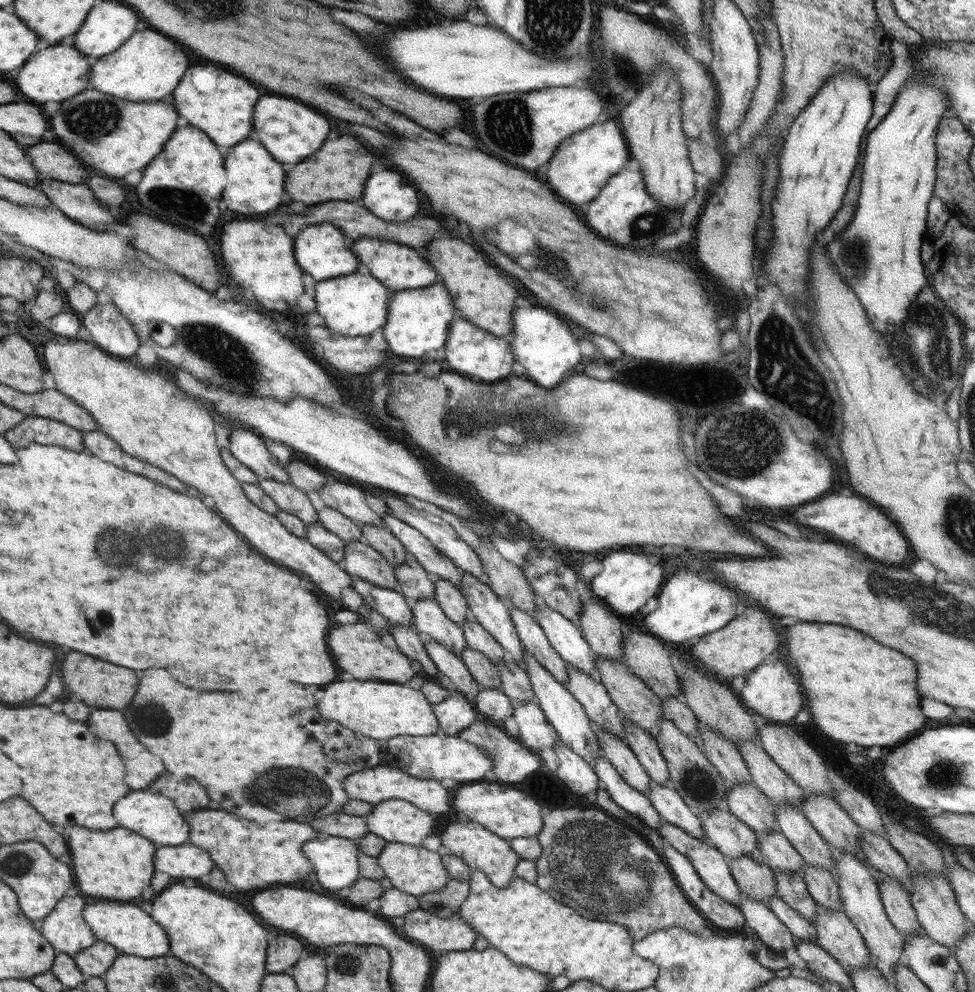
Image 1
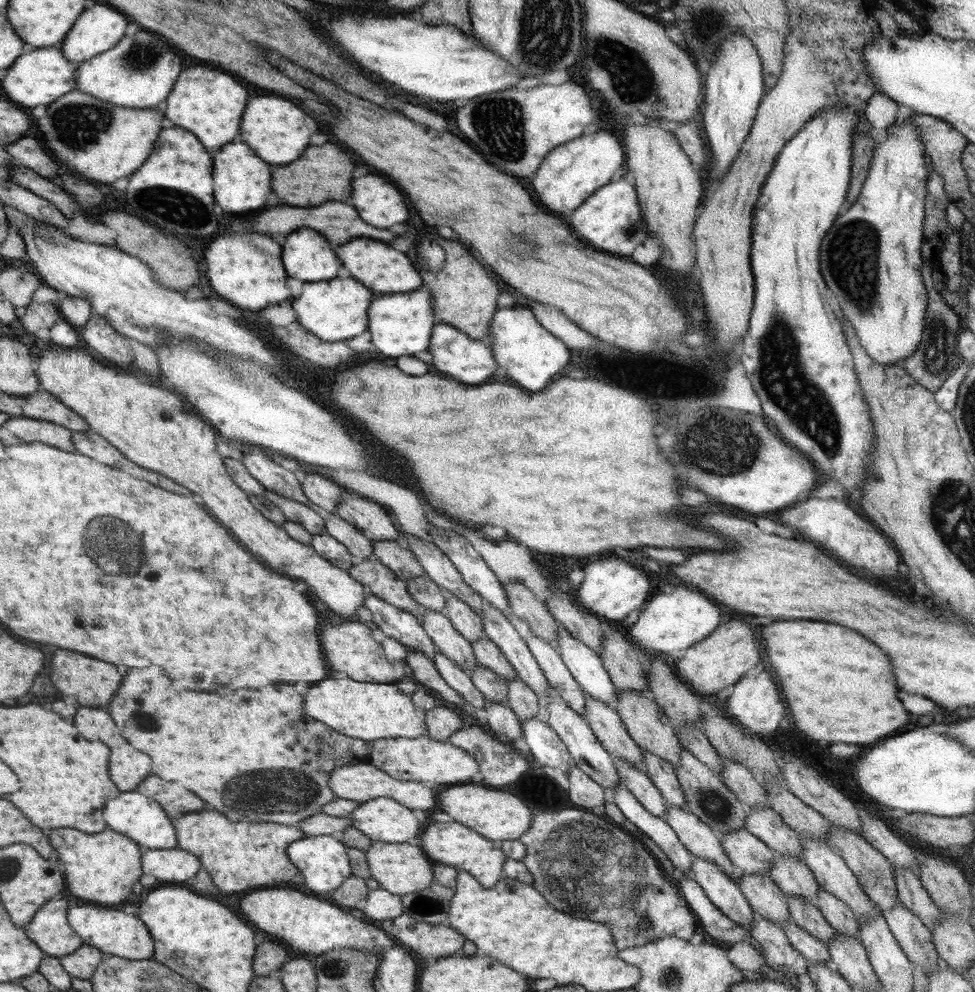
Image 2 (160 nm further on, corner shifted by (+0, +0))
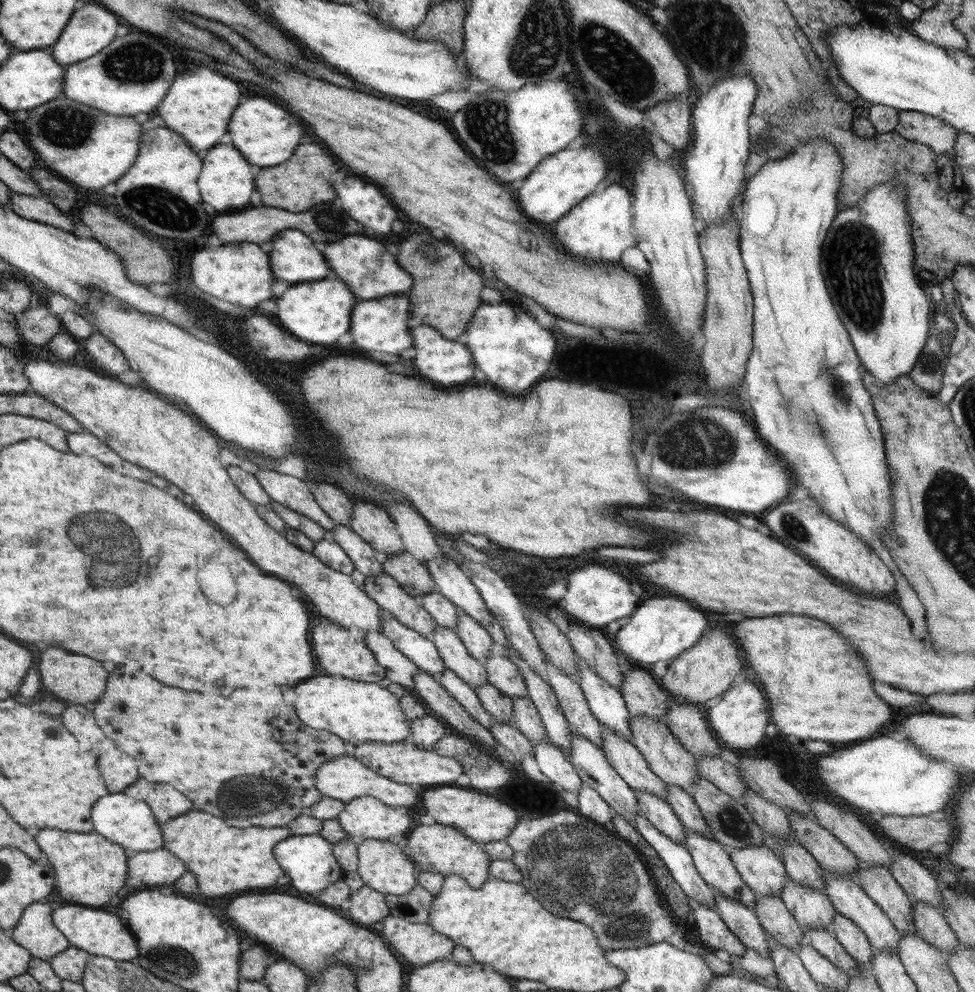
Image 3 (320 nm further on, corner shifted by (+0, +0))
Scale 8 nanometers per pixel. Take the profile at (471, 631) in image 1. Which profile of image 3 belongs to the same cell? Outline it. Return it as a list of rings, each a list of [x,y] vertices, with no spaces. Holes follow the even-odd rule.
[[[492,654],[485,660],[488,682],[509,698],[527,696],[527,684],[519,666],[512,662],[508,656],[494,656]]]

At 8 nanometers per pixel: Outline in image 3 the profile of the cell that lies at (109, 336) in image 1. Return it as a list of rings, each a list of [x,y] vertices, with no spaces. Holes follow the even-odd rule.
[[[95,332],[82,342],[84,350],[88,352],[91,360],[100,367],[100,370],[108,372],[108,375],[118,376],[130,370],[130,364],[125,354],[118,350],[103,334]]]

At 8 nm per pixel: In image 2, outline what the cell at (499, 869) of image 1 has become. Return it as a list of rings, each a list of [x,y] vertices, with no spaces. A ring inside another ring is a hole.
[[[429,822],[419,844],[434,864],[454,866],[458,871],[469,872],[472,876],[475,876],[476,880],[480,881],[484,888],[494,887],[504,877],[503,864],[508,858],[503,850],[496,846],[495,842],[480,836],[480,833],[468,828],[467,825],[459,822]]]

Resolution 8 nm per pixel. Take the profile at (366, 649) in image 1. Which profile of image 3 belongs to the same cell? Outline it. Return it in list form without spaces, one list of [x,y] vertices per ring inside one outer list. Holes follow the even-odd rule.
[[[327,624],[312,628],[312,652],[316,652],[316,664],[320,664],[320,668],[332,676],[338,674],[357,681],[384,683],[387,675],[385,668],[376,660],[375,653],[367,647],[366,641],[362,641],[361,635],[351,629]]]

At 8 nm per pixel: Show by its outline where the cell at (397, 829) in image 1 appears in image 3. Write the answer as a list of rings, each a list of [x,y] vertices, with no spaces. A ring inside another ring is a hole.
[[[359,796],[350,800],[337,819],[340,826],[356,841],[388,841],[390,836],[406,834],[414,826],[410,816],[396,812],[394,807],[373,796]]]

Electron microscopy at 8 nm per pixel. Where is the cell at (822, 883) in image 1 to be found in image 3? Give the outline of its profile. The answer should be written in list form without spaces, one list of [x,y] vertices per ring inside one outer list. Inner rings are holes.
[[[837,912],[826,929],[856,962],[870,966],[876,951],[859,926]]]

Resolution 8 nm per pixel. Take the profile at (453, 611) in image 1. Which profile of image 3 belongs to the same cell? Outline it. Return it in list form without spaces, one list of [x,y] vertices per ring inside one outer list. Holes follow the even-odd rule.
[[[458,608],[458,624],[456,632],[467,648],[472,658],[484,663],[490,655],[490,646],[492,646],[493,638],[488,631],[480,626],[477,620],[468,616],[463,610]]]

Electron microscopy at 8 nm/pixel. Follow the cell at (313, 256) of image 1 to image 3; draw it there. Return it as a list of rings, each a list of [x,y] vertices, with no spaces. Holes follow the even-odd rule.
[[[286,228],[271,241],[271,271],[278,280],[307,283],[325,279],[332,271],[321,246],[298,230]]]

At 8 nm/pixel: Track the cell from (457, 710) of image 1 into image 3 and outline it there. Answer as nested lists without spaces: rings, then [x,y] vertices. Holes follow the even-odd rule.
[[[429,714],[426,717],[415,719],[410,724],[410,736],[408,741],[418,745],[420,748],[433,749],[436,742],[456,734],[448,725]]]

